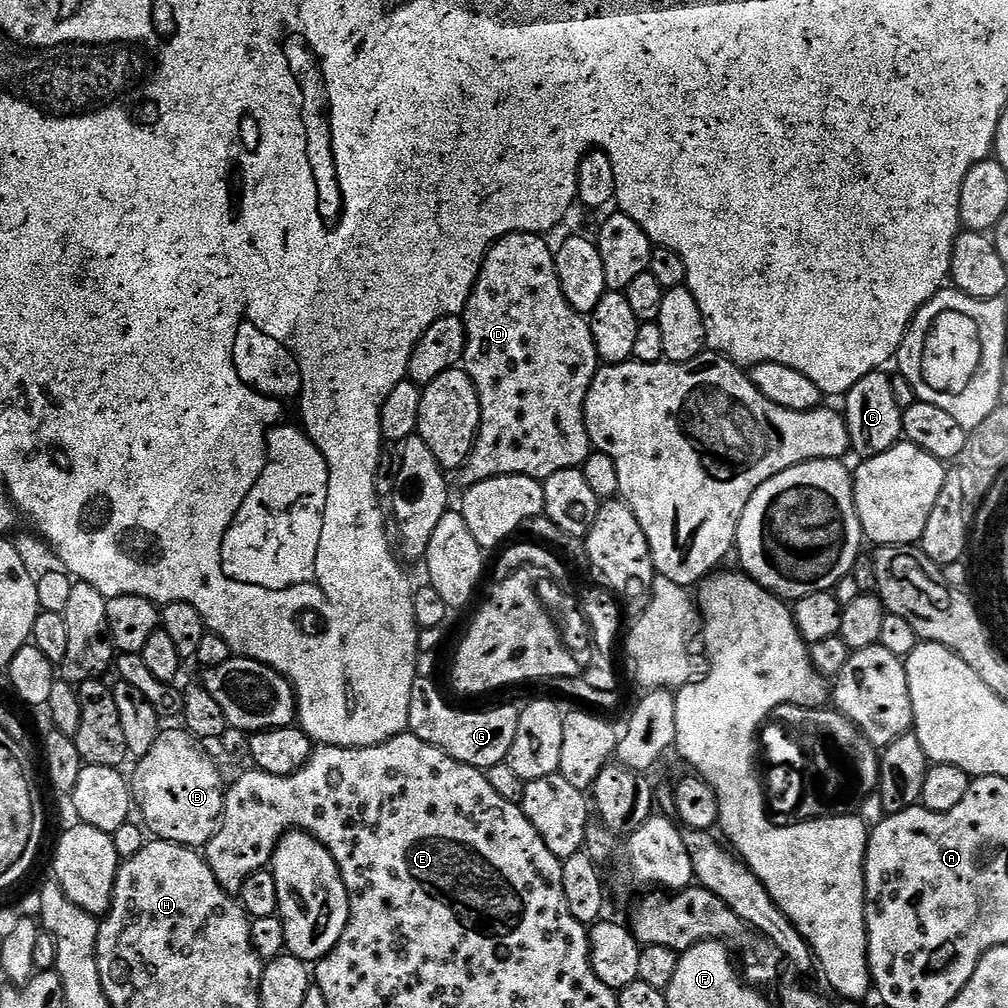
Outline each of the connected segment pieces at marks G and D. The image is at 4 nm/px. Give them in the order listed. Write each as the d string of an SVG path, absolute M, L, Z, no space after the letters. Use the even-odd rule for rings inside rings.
M420 674L417 675L410 694L408 731L413 736L422 738L422 742L438 746L438 750L450 754L450 758L466 766L487 770L507 761L514 746L514 738L518 738L520 709L519 703L488 708L485 712L463 712L460 708L451 708L444 701L439 686L430 677Z
M515 232L509 236L503 236L497 244L492 245L484 258L483 266L480 267L480 273L476 279L476 285L472 287L468 305L464 307L462 313L468 335L468 345L464 351L462 367L474 382L476 393L480 399L480 432L476 435L476 445L472 447L468 463L462 469L465 485L468 486L499 476L529 476L543 482L550 478L550 474L558 474L558 470L580 468L586 462L588 455L594 451L592 439L588 437L584 421L584 403L586 402L586 394L596 377L596 369L601 367L602 361L596 352L591 323L581 313L573 310L566 294L562 294L554 248L544 240L547 239L543 235L534 232Z

